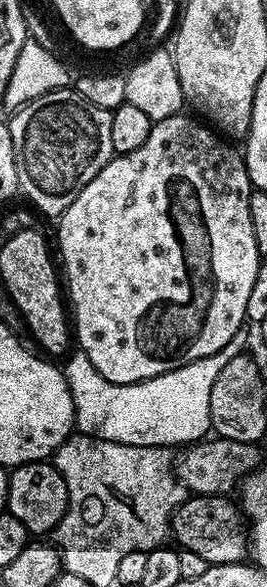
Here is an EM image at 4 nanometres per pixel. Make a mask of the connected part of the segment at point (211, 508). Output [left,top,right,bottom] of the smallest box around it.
[172,495,248,565]

